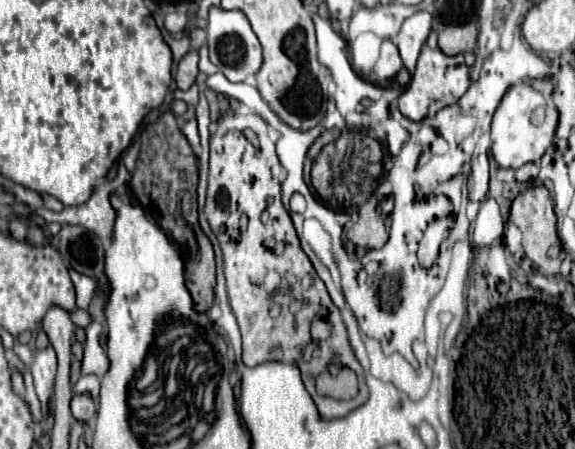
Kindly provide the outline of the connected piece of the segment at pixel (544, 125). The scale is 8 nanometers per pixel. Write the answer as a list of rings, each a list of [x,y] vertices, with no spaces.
[[[527,83],[513,85],[505,93],[501,105],[497,107],[493,115],[491,139],[493,139],[495,161],[507,169],[519,169],[521,165],[529,161],[539,161],[545,155],[545,151],[553,145],[557,119],[559,119],[557,109],[541,93],[537,93],[531,85]]]

